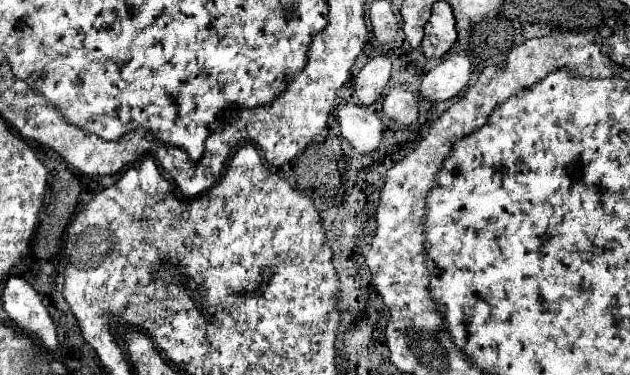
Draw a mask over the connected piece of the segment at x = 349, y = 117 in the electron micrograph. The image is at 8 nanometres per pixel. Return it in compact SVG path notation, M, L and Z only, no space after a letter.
M344 105L338 111L342 137L360 153L370 155L380 147L382 121L364 105Z

